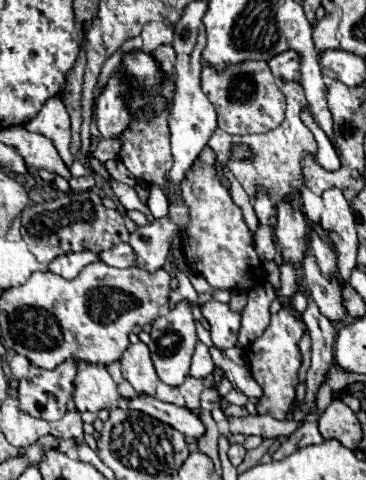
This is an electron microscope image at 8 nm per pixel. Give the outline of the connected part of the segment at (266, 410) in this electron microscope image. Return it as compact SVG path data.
M281 308L281 312L271 316L271 324L267 330L249 344L245 360L251 368L253 378L263 390L263 396L257 400L255 408L257 414L269 414L275 420L285 420L289 406L295 400L295 388L299 384L299 366L301 366L301 352L299 352L299 340L303 336L303 324L291 316L287 308Z

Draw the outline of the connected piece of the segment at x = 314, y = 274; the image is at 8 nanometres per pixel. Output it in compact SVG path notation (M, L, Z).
M309 248L305 252L305 258L303 258L301 264L303 264L303 272L305 272L305 286L311 292L313 300L317 302L319 310L331 322L341 320L345 316L345 308L343 308L343 302L341 302L341 284L339 284L339 280L335 276L325 278L321 274L321 270L317 268L317 260L309 252Z

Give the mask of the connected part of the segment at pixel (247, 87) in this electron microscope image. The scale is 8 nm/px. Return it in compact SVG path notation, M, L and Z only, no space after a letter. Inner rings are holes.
M245 60L239 64L225 66L217 70L211 64L203 64L201 86L209 102L217 110L219 128L227 134L259 134L277 128L285 118L285 96L279 90L275 76L271 74L267 62Z

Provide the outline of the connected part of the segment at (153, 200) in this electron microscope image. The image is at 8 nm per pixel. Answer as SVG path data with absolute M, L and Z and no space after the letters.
M151 186L151 194L149 194L149 198L147 198L147 208L151 210L151 214L153 214L155 218L165 218L165 216L169 216L169 200L167 200L167 196L163 194L161 188Z

